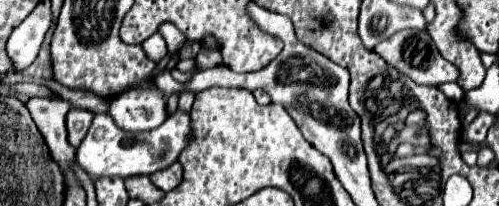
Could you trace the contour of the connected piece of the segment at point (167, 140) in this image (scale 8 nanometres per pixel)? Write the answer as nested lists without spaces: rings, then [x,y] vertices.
[[[176,111],[158,129],[152,129],[150,133],[126,133],[114,125],[108,113],[102,113],[94,117],[88,135],[76,149],[76,161],[92,179],[102,177],[126,179],[134,175],[152,175],[154,171],[170,167],[178,159],[180,151],[188,143],[188,135],[190,135],[190,115],[184,111]]]

